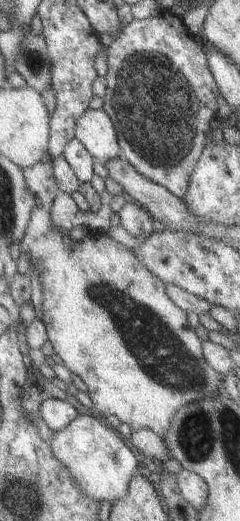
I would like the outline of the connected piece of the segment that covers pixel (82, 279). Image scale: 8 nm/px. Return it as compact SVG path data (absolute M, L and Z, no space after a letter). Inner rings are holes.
M51 160L46 163L38 162L32 167L21 167L23 171L23 179L25 179L25 187L31 191L35 199L35 207L31 211L31 217L29 217L29 223L23 240L21 241L22 252L26 251L31 255L31 263L36 264L39 267L39 280L41 283L41 297L43 297L43 303L41 303L41 309L43 309L43 315L41 315L41 321L45 325L46 335L48 341L51 342L55 354L59 355L63 360L63 366L65 366L71 373L79 376L81 380L87 385L87 392L90 399L93 401L94 410L101 416L107 418L110 415L115 415L120 422L126 423L132 429L136 430L150 430L156 435L163 438L165 431L169 429L169 423L175 414L175 411L179 410L179 407L187 405L187 403L193 403L193 401L199 401L207 395L215 395L217 389L222 386L222 379L219 377L219 373L215 372L203 359L201 353L201 339L197 336L194 329L188 324L188 314L181 311L179 307L175 307L173 301L169 301L167 293L165 293L166 284L161 279L155 279L155 275L143 267L135 253L131 251L131 248L127 248L117 241L113 241L111 237L105 235L105 232L96 233L90 232L89 235L81 241L73 241L69 238L67 233L61 233L61 231L55 231L53 229L53 223L51 223L50 210L55 200L55 197L59 195L57 183L53 177Z

